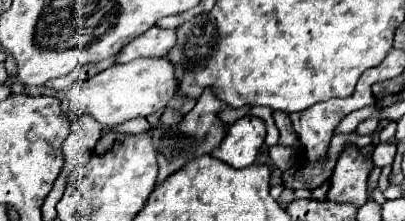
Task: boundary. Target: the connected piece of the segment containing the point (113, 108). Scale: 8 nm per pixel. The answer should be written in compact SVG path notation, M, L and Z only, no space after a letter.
M165 56L137 58L127 64L115 64L91 80L79 82L67 90L67 104L79 114L91 114L103 126L117 126L131 118L147 118L165 108L177 94L177 76L173 62Z

